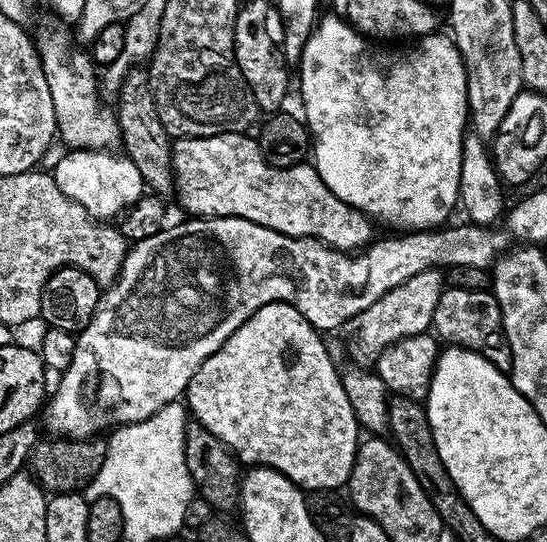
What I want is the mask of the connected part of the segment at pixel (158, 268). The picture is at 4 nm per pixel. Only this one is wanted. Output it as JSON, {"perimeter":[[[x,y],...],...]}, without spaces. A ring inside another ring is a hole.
{"perimeter":[[[193,217],[185,219],[185,222],[179,225],[173,227],[171,225],[166,226],[157,234],[152,235],[152,237],[138,239],[128,248],[126,259],[122,263],[122,269],[119,271],[118,277],[111,286],[100,294],[99,306],[93,313],[87,327],[78,332],[75,340],[76,351],[73,353],[72,365],[62,372],[60,379],[63,380],[60,381],[59,388],[55,391],[55,396],[52,399],[50,396],[46,400],[45,410],[42,412],[42,415],[44,414],[44,424],[42,423],[42,426],[44,428],[47,426],[51,430],[50,434],[55,437],[90,439],[103,433],[99,431],[105,430],[104,432],[106,432],[108,429],[115,429],[120,425],[145,421],[150,415],[161,410],[165,404],[176,402],[186,392],[193,373],[197,373],[197,369],[201,369],[204,361],[213,353],[217,353],[217,349],[221,349],[221,345],[225,345],[228,337],[241,324],[249,321],[249,317],[253,317],[253,313],[257,313],[257,309],[261,309],[267,304],[293,304],[313,324],[316,331],[328,333],[327,331],[335,331],[338,327],[340,330],[350,319],[357,317],[365,309],[369,309],[369,305],[373,305],[373,302],[383,297],[389,289],[397,289],[397,285],[405,285],[405,281],[409,281],[409,277],[417,277],[417,273],[436,269],[450,269],[452,267],[490,268],[508,250],[506,233],[497,231],[498,229],[494,226],[476,226],[470,221],[464,222],[464,224],[464,227],[444,225],[438,229],[397,233],[399,235],[393,239],[372,242],[365,250],[358,252],[355,256],[330,247],[318,239],[289,237],[287,234],[277,233],[276,230],[269,229],[267,226],[257,225],[256,222],[235,217]],[[98,371],[99,399],[95,399],[95,374]]]}

